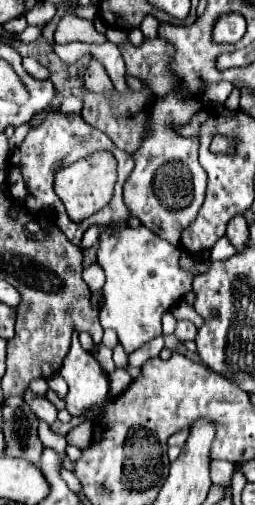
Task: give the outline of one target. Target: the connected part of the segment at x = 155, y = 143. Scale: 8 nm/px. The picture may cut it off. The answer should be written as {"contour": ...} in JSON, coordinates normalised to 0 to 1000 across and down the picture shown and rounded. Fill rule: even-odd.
{"contour":[[[690,180],[620,192],[596,212],[596,263],[518,307],[533,331],[486,362],[486,406],[510,426],[541,430],[557,446],[682,485],[706,477],[714,453],[769,434],[800,402],[808,339],[776,323],[784,279],[769,271],[729,275],[690,267],[659,244],[729,244],[769,220],[776,200],[737,196],[737,204],[706,204],[706,188],[690,188]]]}

